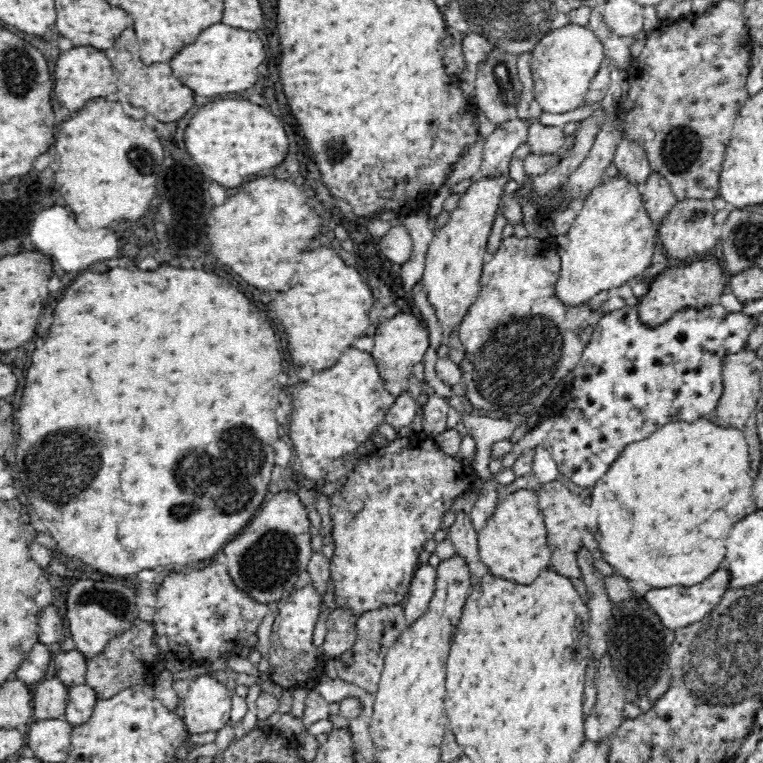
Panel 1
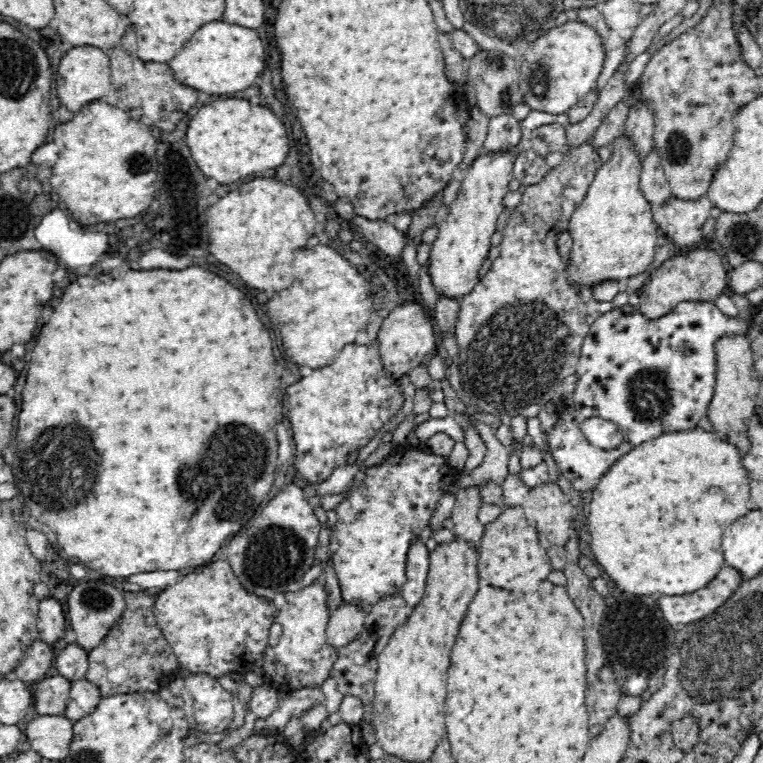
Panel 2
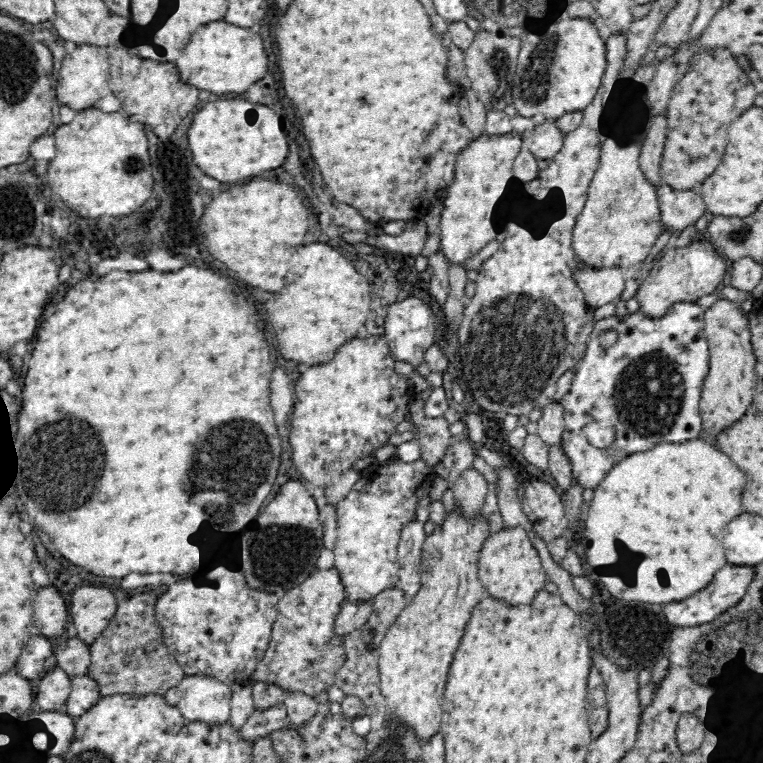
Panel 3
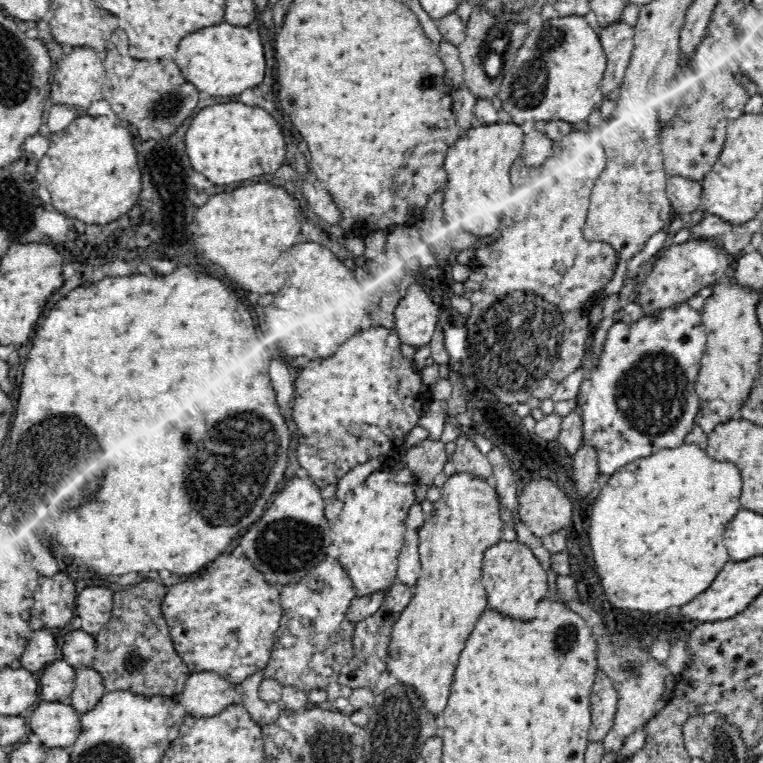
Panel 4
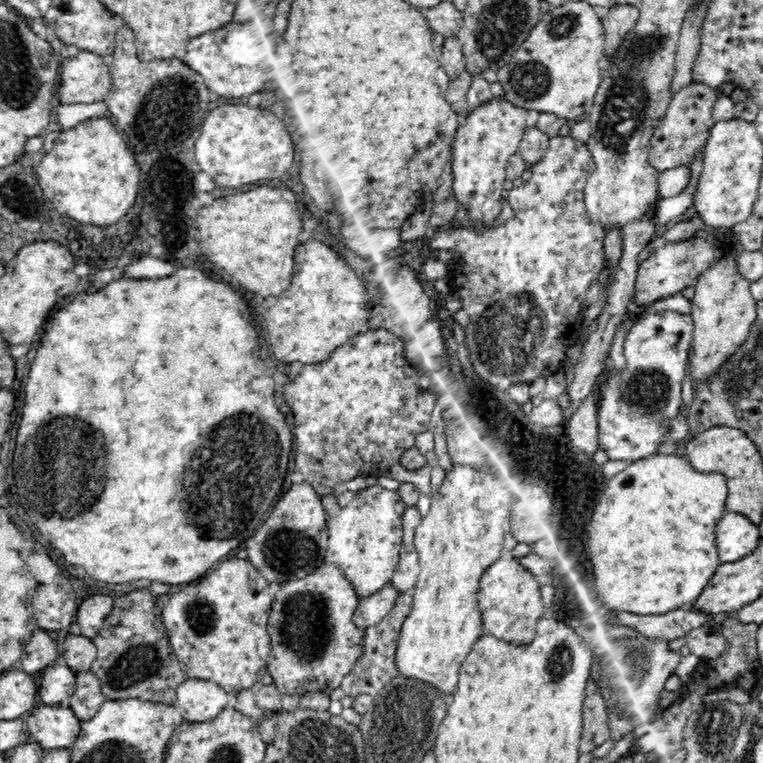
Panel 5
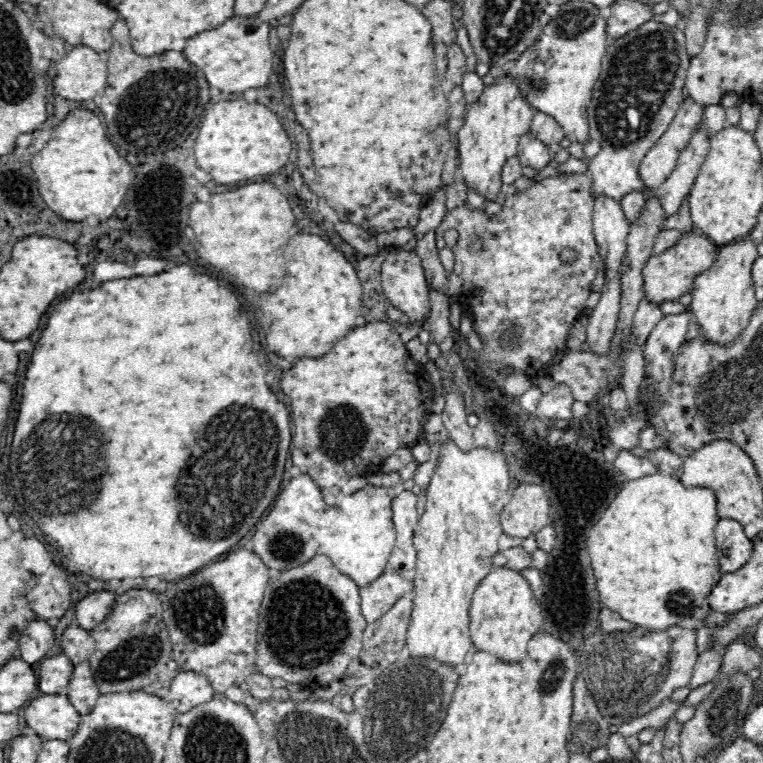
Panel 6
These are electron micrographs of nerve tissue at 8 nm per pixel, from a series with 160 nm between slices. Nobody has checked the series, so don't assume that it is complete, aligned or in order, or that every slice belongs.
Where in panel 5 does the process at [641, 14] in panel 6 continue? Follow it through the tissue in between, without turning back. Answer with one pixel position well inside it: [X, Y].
[620, 19]

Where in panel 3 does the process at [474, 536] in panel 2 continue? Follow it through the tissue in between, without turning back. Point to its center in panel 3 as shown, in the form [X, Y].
[470, 489]

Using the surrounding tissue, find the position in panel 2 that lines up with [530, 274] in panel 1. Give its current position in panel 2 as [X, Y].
[530, 274]

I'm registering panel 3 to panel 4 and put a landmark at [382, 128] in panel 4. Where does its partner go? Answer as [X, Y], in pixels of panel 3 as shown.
[386, 125]

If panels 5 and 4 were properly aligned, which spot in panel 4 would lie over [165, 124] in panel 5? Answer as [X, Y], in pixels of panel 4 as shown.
[158, 122]

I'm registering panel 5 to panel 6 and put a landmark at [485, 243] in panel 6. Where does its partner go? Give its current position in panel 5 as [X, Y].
[482, 238]

